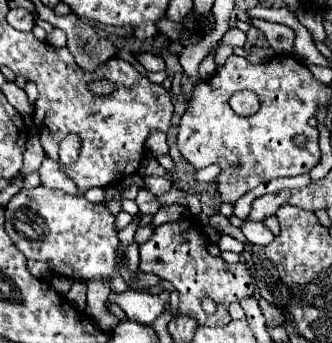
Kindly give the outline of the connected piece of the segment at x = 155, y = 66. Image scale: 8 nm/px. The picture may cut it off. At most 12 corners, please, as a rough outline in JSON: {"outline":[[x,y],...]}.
{"outline":[[136,52],[134,58],[140,66],[152,72],[166,68],[160,56]]}

